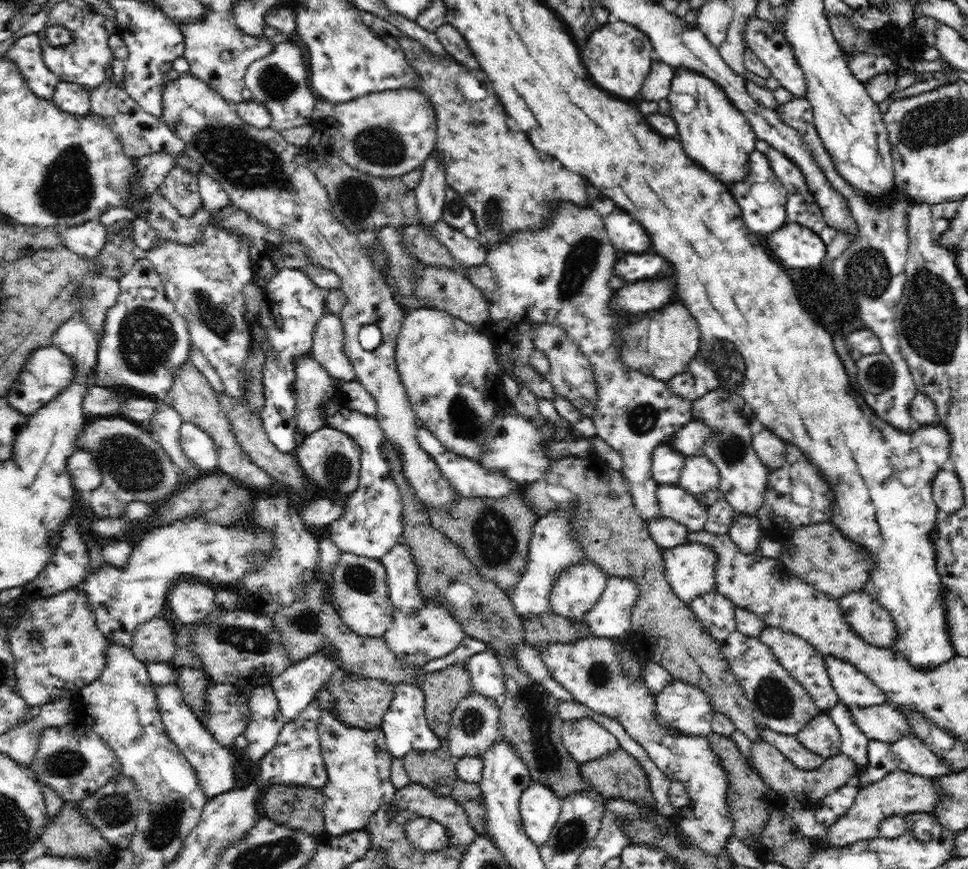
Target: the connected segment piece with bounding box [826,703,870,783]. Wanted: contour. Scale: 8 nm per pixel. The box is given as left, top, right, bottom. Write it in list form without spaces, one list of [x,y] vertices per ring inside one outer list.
[[[838,703],[837,707],[830,708],[826,713],[841,734],[841,753],[852,758],[857,765],[853,783],[859,782],[859,772],[868,764],[868,742],[870,740],[851,719],[848,706]]]

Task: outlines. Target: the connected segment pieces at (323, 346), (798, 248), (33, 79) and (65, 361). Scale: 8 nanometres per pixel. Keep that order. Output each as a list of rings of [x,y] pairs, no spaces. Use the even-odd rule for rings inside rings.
[[[327,312],[316,324],[313,335],[312,356],[327,371],[331,378],[342,380],[342,382],[352,381],[355,378],[355,372],[350,359],[343,353],[343,326],[338,315]]]
[[[786,223],[780,231],[765,236],[766,244],[780,264],[790,268],[820,268],[826,261],[826,245],[814,230]]]
[[[36,33],[18,38],[5,56],[18,67],[19,74],[32,93],[40,99],[52,100],[60,80],[43,61],[40,39]]]
[[[53,345],[40,347],[30,354],[28,360],[26,360],[18,379],[9,388],[6,399],[8,399],[10,407],[30,416],[47,402],[56,398],[74,380],[74,374],[74,363],[72,363],[72,359],[68,355]]]

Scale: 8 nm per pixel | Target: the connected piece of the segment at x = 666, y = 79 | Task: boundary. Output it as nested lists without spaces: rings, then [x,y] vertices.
[[[654,57],[653,66],[642,85],[639,98],[648,102],[658,102],[668,98],[674,75],[676,75],[675,69],[672,66]]]

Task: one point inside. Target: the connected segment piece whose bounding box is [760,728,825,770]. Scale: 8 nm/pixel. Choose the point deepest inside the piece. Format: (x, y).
(790, 747)

